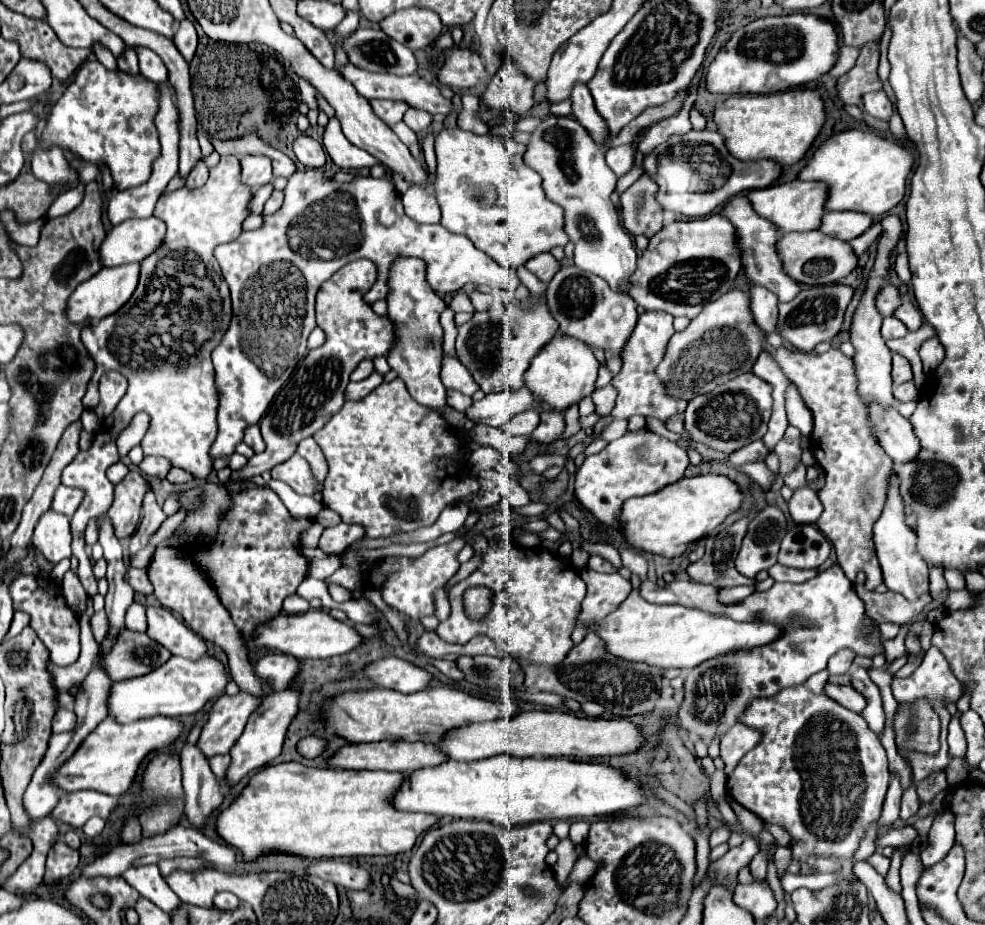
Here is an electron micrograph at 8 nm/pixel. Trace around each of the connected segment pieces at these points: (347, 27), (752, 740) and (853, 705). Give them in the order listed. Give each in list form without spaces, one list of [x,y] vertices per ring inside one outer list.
[[[346,11],[346,19],[338,25],[336,31],[338,31],[340,35],[350,35],[352,31],[356,31],[358,19],[360,19],[360,13],[358,13],[358,11]]]
[[[736,723],[736,725],[732,725],[730,729],[728,729],[728,733],[722,737],[722,751],[720,751],[720,757],[722,757],[722,761],[724,761],[724,771],[726,771],[726,775],[730,775],[734,769],[736,769],[736,765],[738,765],[738,761],[752,749],[752,747],[756,747],[756,743],[760,741],[760,733],[758,731],[754,731],[754,729],[750,729],[750,727],[746,727],[746,725],[742,725],[742,723]]]
[[[826,683],[824,685],[824,693],[834,699],[836,703],[844,705],[846,709],[860,713],[864,707],[864,697],[850,685],[838,685],[838,683]]]

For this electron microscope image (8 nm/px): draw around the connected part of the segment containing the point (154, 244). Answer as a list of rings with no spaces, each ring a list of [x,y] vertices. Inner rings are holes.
[[[158,217],[128,219],[118,223],[100,247],[100,259],[104,265],[136,263],[152,255],[164,241],[166,225]]]

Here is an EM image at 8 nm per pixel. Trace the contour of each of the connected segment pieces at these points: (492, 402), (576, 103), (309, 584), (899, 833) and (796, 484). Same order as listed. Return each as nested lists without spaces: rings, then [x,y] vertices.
[[[526,387],[514,393],[490,393],[482,401],[474,401],[468,407],[466,417],[480,425],[504,429],[512,415],[530,409],[532,403],[536,403],[536,399],[532,399],[532,393]]]
[[[586,83],[574,85],[574,89],[570,93],[570,101],[572,101],[572,115],[578,119],[578,123],[584,125],[598,143],[606,143],[610,133],[608,133],[604,119],[594,109],[594,99],[592,99]]]
[[[304,579],[304,581],[300,583],[300,587],[296,589],[296,593],[298,593],[300,597],[304,597],[306,601],[318,597],[326,609],[336,609],[336,603],[334,603],[334,599],[330,597],[328,587],[326,587],[324,581],[318,581],[318,579]]]
[[[905,826],[901,829],[891,830],[886,835],[879,837],[875,840],[877,847],[884,848],[886,846],[901,847],[909,846],[918,836],[918,832],[913,826]]]
[[[798,465],[792,473],[788,473],[788,475],[784,477],[784,483],[786,483],[792,491],[800,489],[800,485],[806,487],[806,485],[808,485],[808,481],[806,481],[806,467],[804,467],[804,465]]]

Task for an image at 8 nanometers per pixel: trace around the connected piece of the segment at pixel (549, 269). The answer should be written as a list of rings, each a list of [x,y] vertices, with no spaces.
[[[544,253],[544,255],[536,255],[532,261],[528,261],[526,263],[526,269],[528,271],[536,271],[534,275],[540,279],[540,281],[550,281],[554,275],[556,275],[556,271],[560,269],[560,265],[558,265],[558,261],[550,255],[550,253]]]

